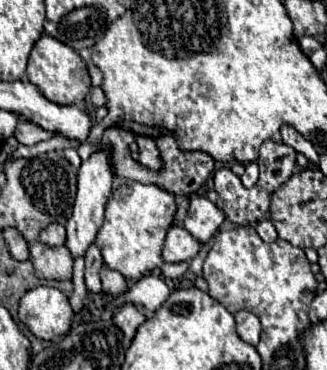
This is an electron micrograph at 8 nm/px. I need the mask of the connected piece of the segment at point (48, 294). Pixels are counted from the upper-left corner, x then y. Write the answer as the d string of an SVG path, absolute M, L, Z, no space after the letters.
M39 286L25 292L19 300L19 320L33 336L53 340L69 332L73 310L61 290Z

